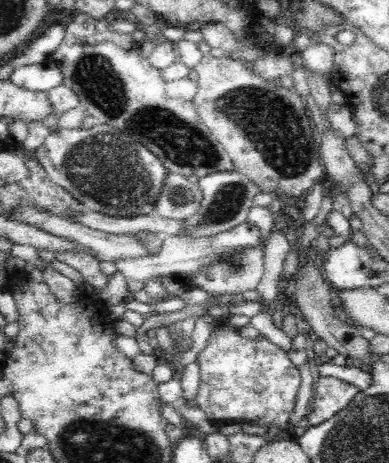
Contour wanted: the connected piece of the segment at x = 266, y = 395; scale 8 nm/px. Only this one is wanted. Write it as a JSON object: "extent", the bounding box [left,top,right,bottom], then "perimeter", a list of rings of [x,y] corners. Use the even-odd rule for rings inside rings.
{"extent":[195,326,300,438],"perimeter":[[[214,326],[206,348],[198,354],[200,364],[200,393],[195,398],[198,408],[222,426],[228,422],[260,422],[268,428],[280,428],[280,438],[292,438],[286,432],[294,412],[300,371],[292,363],[288,351],[270,342],[266,337],[250,340],[240,336],[232,326]]]}

